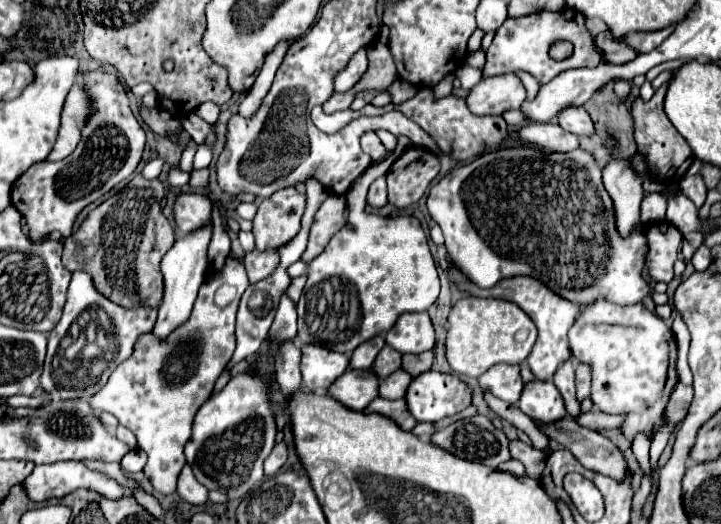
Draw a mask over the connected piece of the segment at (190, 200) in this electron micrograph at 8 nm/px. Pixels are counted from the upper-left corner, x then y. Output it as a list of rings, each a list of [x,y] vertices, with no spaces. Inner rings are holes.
[[[199,192],[181,194],[175,202],[173,214],[175,214],[175,224],[177,224],[179,232],[183,232],[183,234],[195,232],[197,228],[211,224],[213,202]]]

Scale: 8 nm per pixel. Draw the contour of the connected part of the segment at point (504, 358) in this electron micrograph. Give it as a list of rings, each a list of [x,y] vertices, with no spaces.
[[[461,298],[449,312],[447,330],[447,362],[461,376],[479,378],[493,364],[521,364],[537,340],[533,320],[509,300],[495,298]]]

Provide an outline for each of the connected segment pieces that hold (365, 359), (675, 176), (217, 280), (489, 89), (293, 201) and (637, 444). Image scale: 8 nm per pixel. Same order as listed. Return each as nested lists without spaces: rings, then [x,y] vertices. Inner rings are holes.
[[[379,334],[367,342],[363,342],[351,356],[351,368],[357,368],[357,370],[367,370],[371,368],[371,362],[375,362],[379,350],[383,350],[385,346],[385,336]]]
[[[663,84],[659,90],[655,90],[653,98],[649,102],[643,102],[641,98],[637,98],[633,102],[633,120],[635,120],[635,140],[637,140],[637,150],[639,154],[643,154],[651,166],[651,172],[657,180],[661,182],[677,182],[687,168],[693,162],[693,152],[687,146],[687,142],[683,140],[683,136],[675,130],[675,126],[669,122],[669,118],[663,112],[663,98],[665,98],[665,90],[667,84]]]
[[[229,258],[225,268],[213,278],[207,278],[201,286],[191,318],[167,340],[157,340],[153,334],[145,334],[137,342],[133,356],[119,364],[109,376],[105,388],[87,400],[97,412],[111,412],[119,424],[129,428],[139,438],[137,446],[149,456],[143,472],[151,480],[153,488],[163,496],[175,492],[177,476],[185,466],[183,448],[191,438],[193,414],[209,398],[215,380],[233,356],[237,304],[247,286],[249,278],[245,266]],[[221,284],[237,286],[237,298],[227,308],[217,308],[213,302],[213,296]]]
[[[503,74],[481,80],[467,96],[467,106],[477,116],[503,114],[513,108],[521,108],[525,100],[525,88],[515,74]]]
[[[295,188],[277,190],[273,196],[265,198],[253,218],[255,248],[279,248],[289,242],[301,228],[303,210],[305,196]]]
[[[639,432],[639,434],[635,436],[633,444],[631,444],[633,454],[635,454],[635,458],[639,460],[639,464],[641,464],[643,470],[649,468],[649,446],[651,446],[651,440],[649,440],[649,436],[643,434],[643,432]]]

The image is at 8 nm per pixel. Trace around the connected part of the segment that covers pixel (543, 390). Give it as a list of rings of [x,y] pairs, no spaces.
[[[535,380],[525,384],[519,398],[519,408],[537,422],[555,422],[555,418],[567,416],[563,398],[551,380]]]

